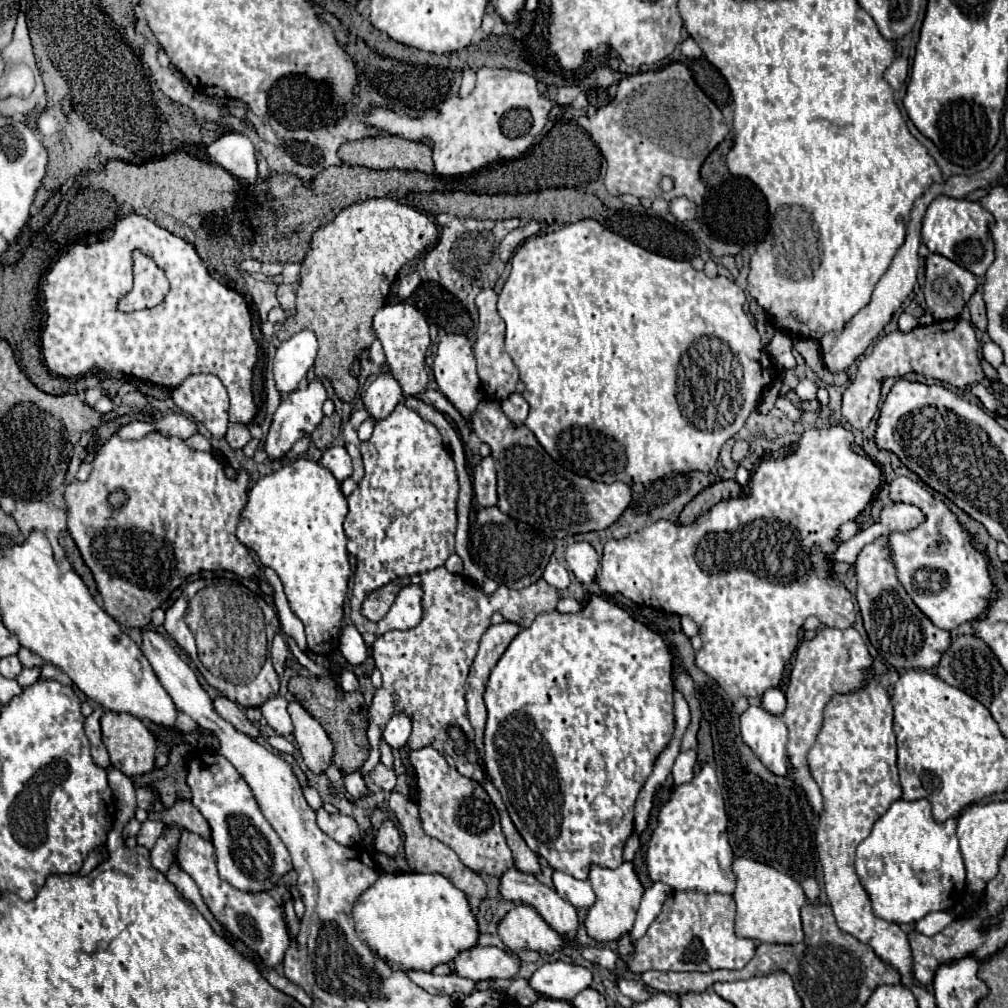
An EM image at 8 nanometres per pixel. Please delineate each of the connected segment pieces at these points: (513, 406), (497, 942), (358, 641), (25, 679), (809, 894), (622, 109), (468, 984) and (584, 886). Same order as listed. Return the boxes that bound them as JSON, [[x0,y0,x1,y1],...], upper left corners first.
[[502,394,528,426],[478,932,510,952],[340,626,368,666],[18,666,40,686],[802,878,820,904],[572,62,728,218],[408,972,476,996],[552,872,594,908]]

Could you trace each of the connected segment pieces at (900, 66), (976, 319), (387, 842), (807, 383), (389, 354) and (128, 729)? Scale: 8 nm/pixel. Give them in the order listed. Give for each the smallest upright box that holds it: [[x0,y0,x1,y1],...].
[[884,58,908,90],[966,292,986,330],[374,818,402,856],[796,380,818,402],[372,304,430,396],[100,710,158,776]]

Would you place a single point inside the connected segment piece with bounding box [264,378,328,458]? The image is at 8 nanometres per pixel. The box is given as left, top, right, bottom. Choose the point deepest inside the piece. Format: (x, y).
(300, 412)

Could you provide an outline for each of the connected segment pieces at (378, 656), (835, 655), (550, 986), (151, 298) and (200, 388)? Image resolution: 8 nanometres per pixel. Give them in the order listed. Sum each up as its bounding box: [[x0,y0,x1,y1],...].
[[360,568,560,786],[782,628,872,812],[530,962,592,1002],[120,252,168,312],[172,374,228,438]]

